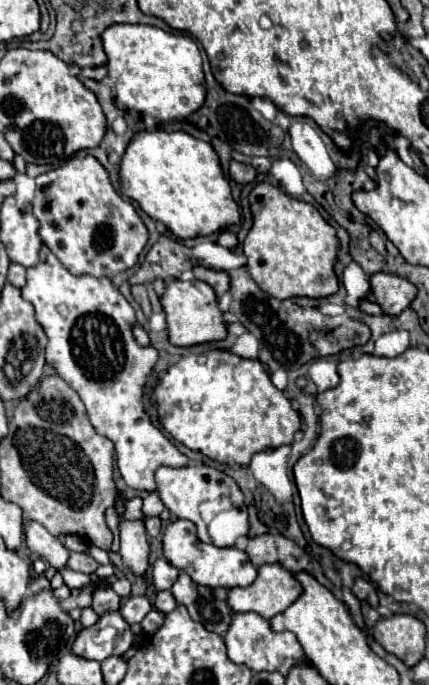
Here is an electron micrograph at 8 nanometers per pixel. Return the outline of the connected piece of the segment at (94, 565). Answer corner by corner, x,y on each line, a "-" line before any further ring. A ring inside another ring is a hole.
73,552
69,556
69,564
67,564
71,570
77,570
77,572
85,572
85,574
93,574
97,568
99,568
99,562
89,554
89,552

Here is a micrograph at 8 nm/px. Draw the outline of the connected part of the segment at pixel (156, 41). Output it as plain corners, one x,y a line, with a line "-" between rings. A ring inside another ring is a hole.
113,24
101,38
109,58
109,76
117,80
115,100
121,108
131,108
159,120
177,120
191,116
203,106
207,82
201,68
201,52
193,38
141,24

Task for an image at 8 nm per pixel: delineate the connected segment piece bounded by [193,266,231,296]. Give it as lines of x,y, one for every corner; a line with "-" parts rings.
195,266
193,268
193,274
197,280
203,280
207,282
209,286
213,286
215,294
217,296
223,296
223,292
229,290
229,284
231,284
231,278
227,272
223,270
213,270
213,268
205,268
205,266

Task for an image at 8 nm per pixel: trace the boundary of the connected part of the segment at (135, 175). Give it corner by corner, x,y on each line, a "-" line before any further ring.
139,132
125,150
119,176
121,192
183,240
221,232
241,220
217,152
187,132

